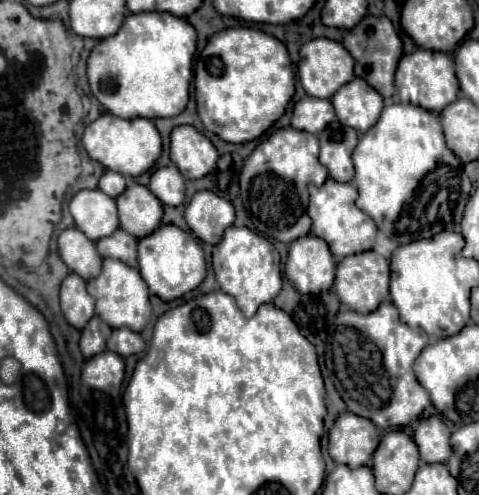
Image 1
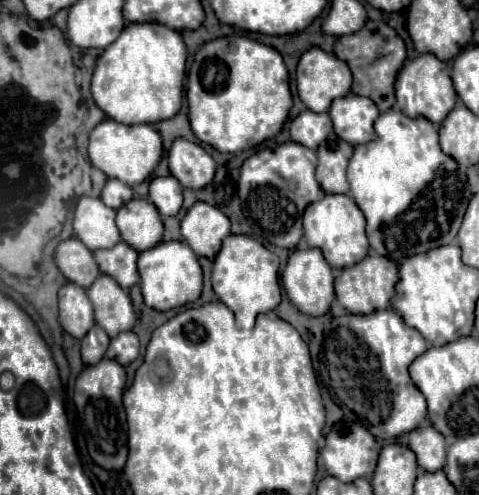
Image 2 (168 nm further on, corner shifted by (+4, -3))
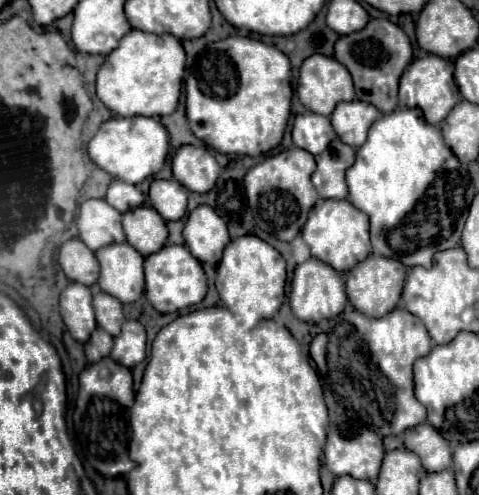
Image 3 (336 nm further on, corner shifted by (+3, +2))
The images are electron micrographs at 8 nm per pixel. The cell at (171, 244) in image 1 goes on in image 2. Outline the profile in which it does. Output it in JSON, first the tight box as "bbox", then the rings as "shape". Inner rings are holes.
{"bbox":[138,241,202,311],"shape":[[[160,241],[158,245],[140,251],[138,273],[144,303],[156,311],[168,311],[194,303],[202,293],[202,267],[194,251],[184,241]]]}

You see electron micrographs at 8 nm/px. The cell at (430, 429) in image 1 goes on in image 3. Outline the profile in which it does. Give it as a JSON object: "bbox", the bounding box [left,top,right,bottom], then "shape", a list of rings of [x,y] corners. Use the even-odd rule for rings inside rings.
{"bbox":[405,424,453,472],"shape":[[[419,424],[405,432],[405,448],[421,458],[427,472],[447,470],[453,464],[447,440],[431,424]]]}

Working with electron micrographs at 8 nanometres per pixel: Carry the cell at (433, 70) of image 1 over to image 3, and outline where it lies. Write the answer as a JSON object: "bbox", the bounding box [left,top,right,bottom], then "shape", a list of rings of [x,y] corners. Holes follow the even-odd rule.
{"bbox":[399,54,461,124],"shape":[[[429,54],[425,58],[417,58],[399,80],[399,102],[407,108],[419,108],[429,120],[429,124],[439,124],[453,110],[453,106],[461,100],[457,92],[457,84],[453,80],[453,62],[441,56]]]}

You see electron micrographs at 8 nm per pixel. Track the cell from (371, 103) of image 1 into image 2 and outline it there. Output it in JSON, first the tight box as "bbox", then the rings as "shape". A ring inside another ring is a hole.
{"bbox":[328,93,380,145],"shape":[[[348,93],[332,101],[328,115],[332,117],[336,135],[344,137],[350,145],[358,145],[372,141],[372,125],[380,111],[372,99]]]}

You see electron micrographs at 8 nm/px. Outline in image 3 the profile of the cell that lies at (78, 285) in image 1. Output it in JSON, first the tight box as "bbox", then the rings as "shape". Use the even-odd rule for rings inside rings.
{"bbox":[59,282,97,342],"shape":[[[71,282],[61,292],[59,312],[61,312],[61,318],[67,330],[77,342],[87,342],[91,332],[97,328],[91,300],[93,300],[91,288],[77,284],[77,282]]]}

